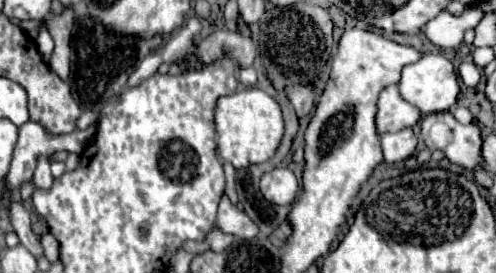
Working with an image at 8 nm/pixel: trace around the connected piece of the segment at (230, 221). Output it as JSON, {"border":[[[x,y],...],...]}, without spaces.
{"border":[[[224,195],[222,201],[220,201],[220,207],[218,207],[218,219],[216,219],[216,225],[230,233],[230,235],[236,235],[236,237],[242,237],[242,239],[252,239],[258,235],[258,225],[240,209],[236,209],[228,197]]]}

